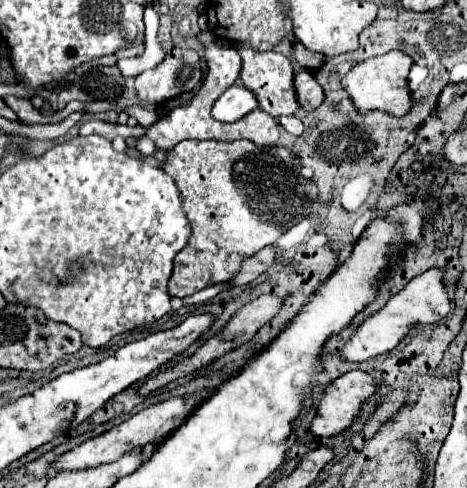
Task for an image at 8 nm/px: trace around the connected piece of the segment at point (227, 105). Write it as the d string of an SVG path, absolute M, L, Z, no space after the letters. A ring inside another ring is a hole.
M236 82L234 86L226 88L214 102L212 118L220 122L236 122L252 112L256 106L256 96L246 86L240 86L240 82Z

